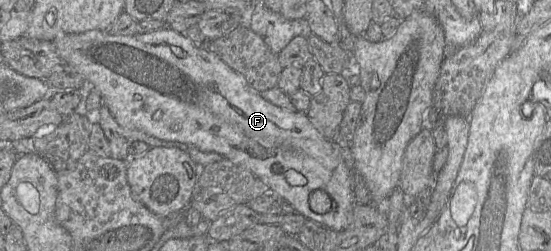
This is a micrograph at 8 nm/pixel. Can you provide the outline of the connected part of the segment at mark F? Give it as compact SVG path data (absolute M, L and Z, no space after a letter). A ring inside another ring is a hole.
M166 26L145 34L133 36L112 35L108 31L90 30L79 34L66 34L52 41L63 61L93 84L118 123L142 131L164 141L193 145L203 152L216 152L234 164L249 170L274 196L289 202L295 211L327 229L342 231L353 220L356 205L353 178L337 144L327 140L311 123L307 113L288 112L265 100L254 90L244 76L230 68L217 55L199 49L185 33ZM280 164L283 173L294 170L307 180L303 186L292 186L284 174L276 174L272 167ZM317 189L324 190L332 199L328 213L318 214L309 206L309 196Z

